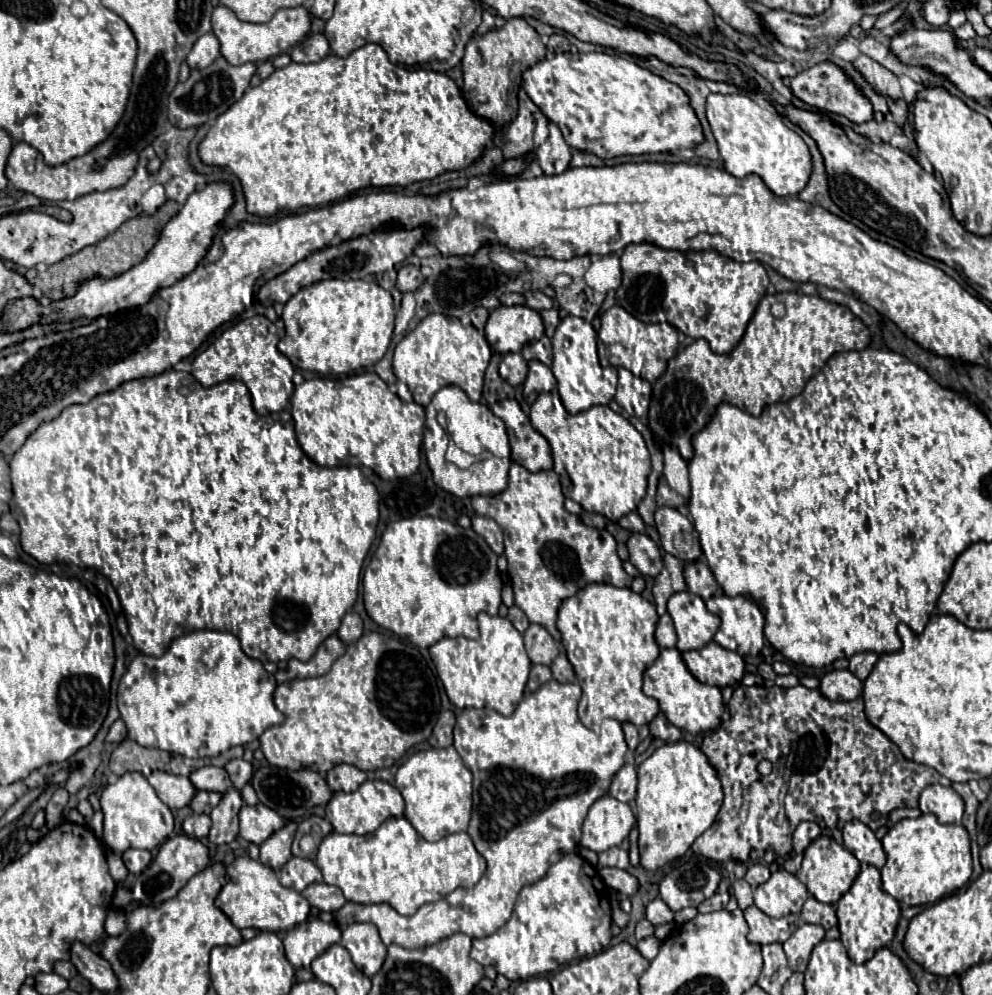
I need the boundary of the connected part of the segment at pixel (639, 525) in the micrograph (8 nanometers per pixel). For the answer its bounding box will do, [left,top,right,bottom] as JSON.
[619,511,645,533]

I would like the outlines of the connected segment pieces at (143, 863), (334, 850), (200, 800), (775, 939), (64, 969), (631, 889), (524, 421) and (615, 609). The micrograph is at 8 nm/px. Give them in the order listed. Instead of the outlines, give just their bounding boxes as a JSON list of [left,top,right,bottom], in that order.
[[121,849,151,875],[315,817,487,915],[189,791,221,813],[745,905,799,945],[53,961,77,979],[599,867,639,897],[491,399,553,471],[557,585,659,731]]

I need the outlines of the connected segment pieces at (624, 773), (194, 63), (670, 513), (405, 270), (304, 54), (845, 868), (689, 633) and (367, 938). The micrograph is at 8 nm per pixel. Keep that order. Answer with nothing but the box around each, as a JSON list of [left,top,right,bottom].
[[609,763,637,801],[187,33,221,69],[655,507,701,563],[397,265,423,293],[291,33,331,63],[797,837,859,903],[667,591,721,653],[341,923,387,977]]

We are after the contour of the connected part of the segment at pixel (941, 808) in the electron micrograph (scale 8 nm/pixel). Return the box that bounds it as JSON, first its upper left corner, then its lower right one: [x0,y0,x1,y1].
[919,785,963,823]

